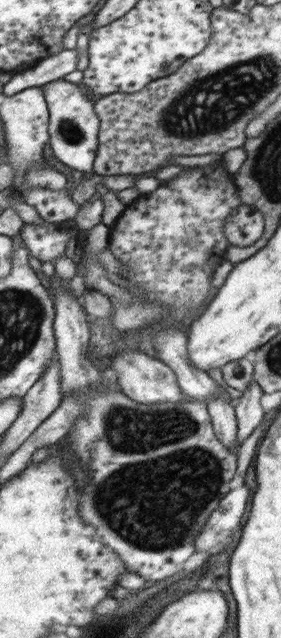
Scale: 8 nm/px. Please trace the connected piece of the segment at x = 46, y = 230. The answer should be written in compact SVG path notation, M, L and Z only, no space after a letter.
M43 222L43 224L29 224L25 223L20 231L20 235L31 252L31 255L37 258L41 263L55 263L57 258L64 256L66 243L70 237L69 231L63 232L63 229L58 229L57 224L50 222Z

